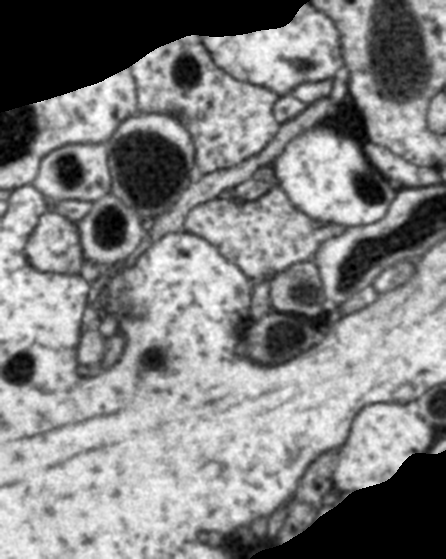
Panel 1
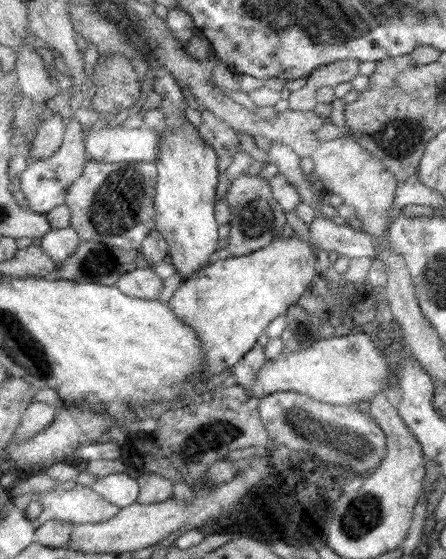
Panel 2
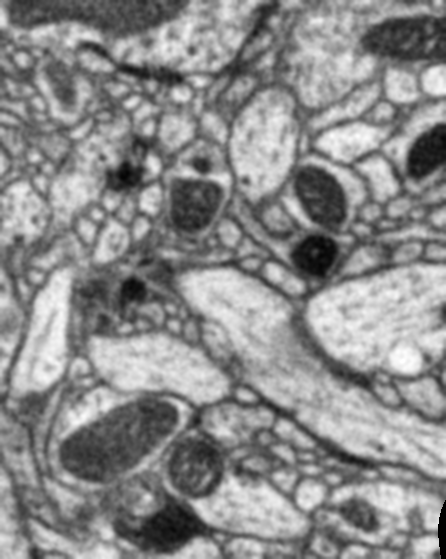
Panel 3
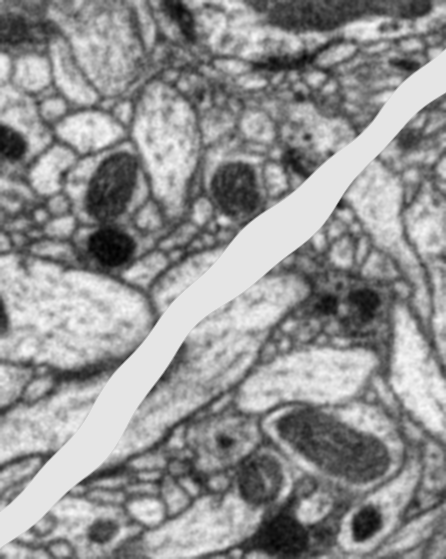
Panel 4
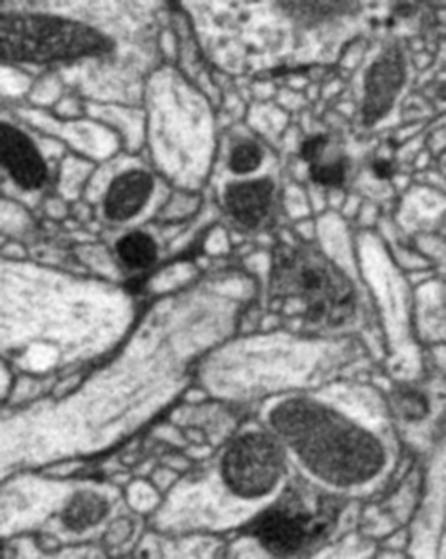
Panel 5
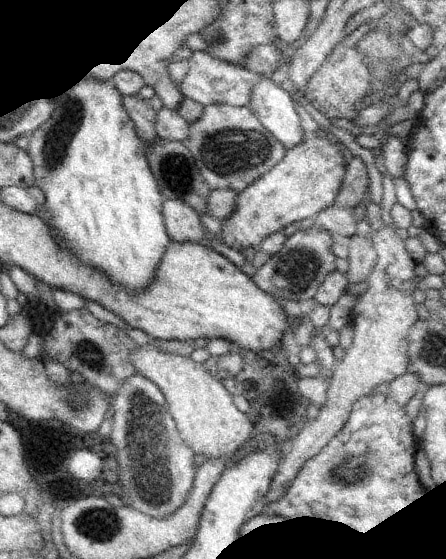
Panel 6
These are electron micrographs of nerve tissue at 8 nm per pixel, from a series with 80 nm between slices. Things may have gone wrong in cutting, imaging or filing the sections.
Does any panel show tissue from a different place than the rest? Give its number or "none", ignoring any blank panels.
1

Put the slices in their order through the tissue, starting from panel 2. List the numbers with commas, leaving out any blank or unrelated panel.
2, 6, 4, 3, 5

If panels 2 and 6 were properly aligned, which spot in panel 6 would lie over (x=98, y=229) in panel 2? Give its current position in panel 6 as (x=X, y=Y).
(x=198, y=147)

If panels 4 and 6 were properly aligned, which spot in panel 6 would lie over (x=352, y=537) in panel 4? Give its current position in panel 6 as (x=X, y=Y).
(x=78, y=519)

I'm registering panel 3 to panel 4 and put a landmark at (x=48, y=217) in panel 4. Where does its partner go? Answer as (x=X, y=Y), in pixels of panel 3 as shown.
(x=388, y=226)

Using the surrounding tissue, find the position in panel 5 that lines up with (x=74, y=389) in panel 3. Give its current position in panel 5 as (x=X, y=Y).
(x=371, y=389)

